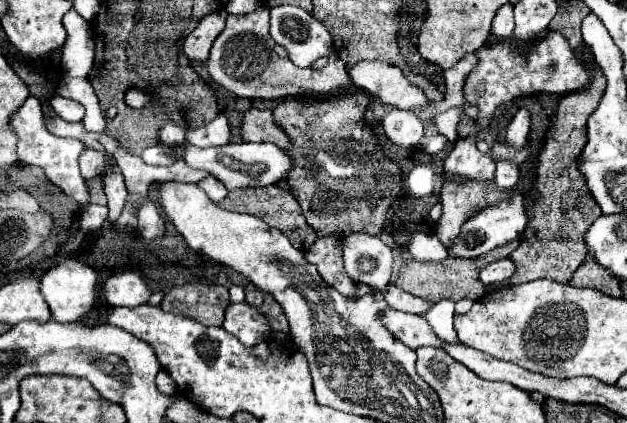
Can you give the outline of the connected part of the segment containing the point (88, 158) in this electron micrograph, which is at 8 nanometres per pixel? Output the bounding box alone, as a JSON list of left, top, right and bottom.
[79,148,105,180]

